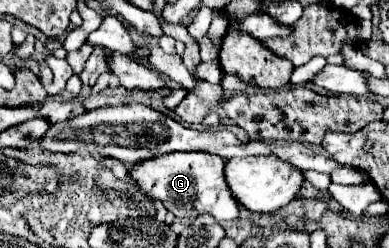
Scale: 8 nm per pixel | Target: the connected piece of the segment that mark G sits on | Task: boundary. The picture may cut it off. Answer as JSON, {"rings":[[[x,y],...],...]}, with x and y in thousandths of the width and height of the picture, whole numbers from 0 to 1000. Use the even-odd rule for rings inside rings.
{"rings":[[[442,613],[427,629],[406,629],[396,645],[370,645],[334,685],[344,742],[380,790],[406,798],[427,823],[427,839],[458,871],[499,871],[514,855],[535,855],[555,879],[555,895],[607,887],[617,871],[617,839],[576,718],[581,653],[571,629],[535,613]]]}

